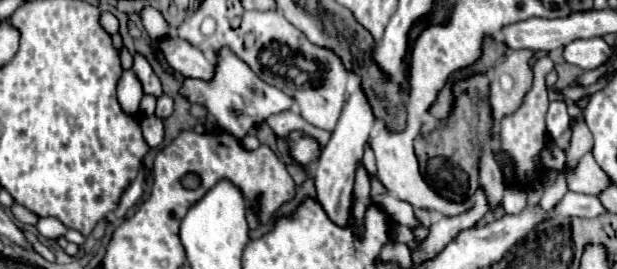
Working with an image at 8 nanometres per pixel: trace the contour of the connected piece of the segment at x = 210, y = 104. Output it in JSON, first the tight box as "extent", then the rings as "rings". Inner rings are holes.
{"extent":[181,48,295,140],"rings":[[[229,48],[221,50],[215,78],[211,82],[187,78],[183,82],[181,92],[187,94],[191,102],[205,106],[209,114],[219,122],[219,126],[239,140],[245,138],[257,122],[265,122],[271,114],[291,110],[295,104],[295,100],[291,100],[291,96],[287,96],[283,90],[269,86],[261,78],[257,78],[255,72],[243,60],[229,52]]]}

